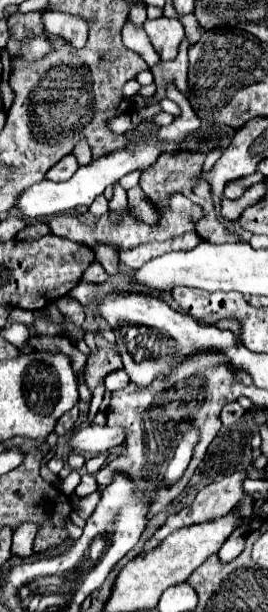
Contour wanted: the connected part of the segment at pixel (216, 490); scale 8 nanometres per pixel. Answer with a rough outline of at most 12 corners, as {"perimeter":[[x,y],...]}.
{"perimeter":[[245,471],[203,487],[145,541],[177,529],[225,517],[241,499]]}

